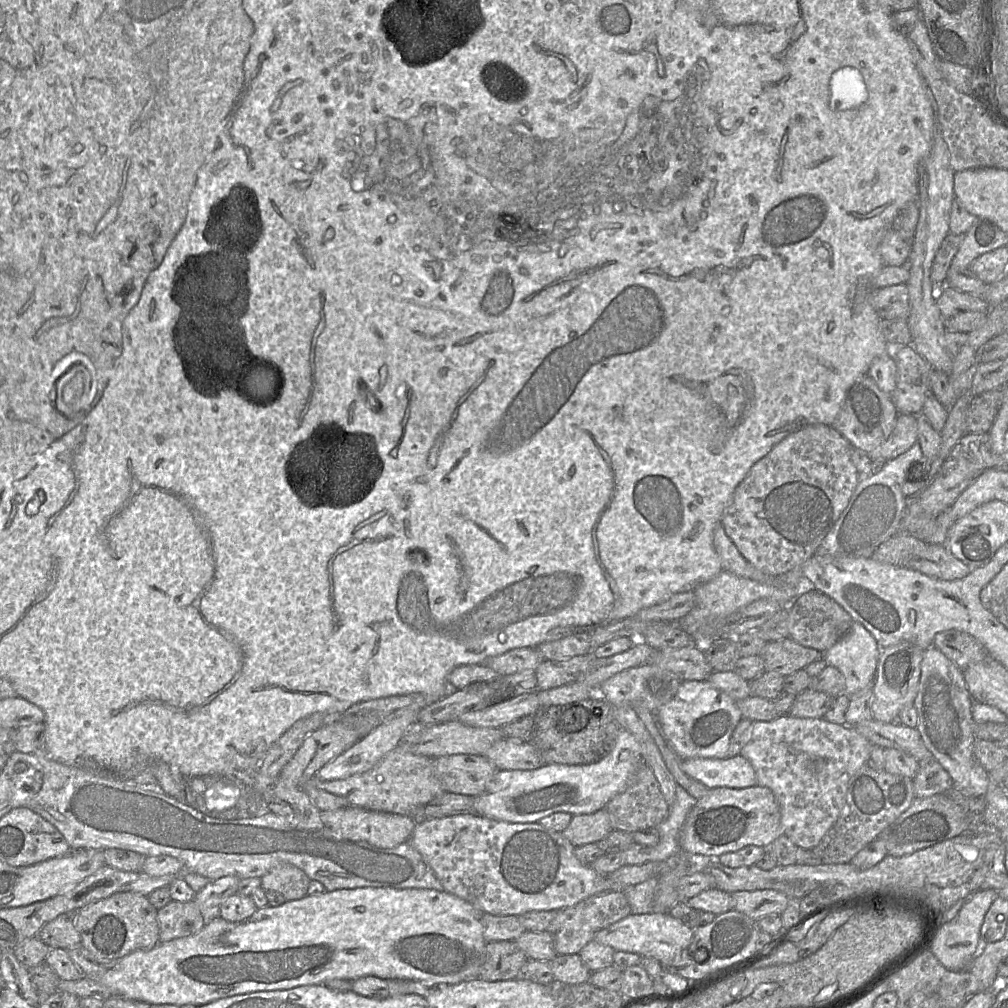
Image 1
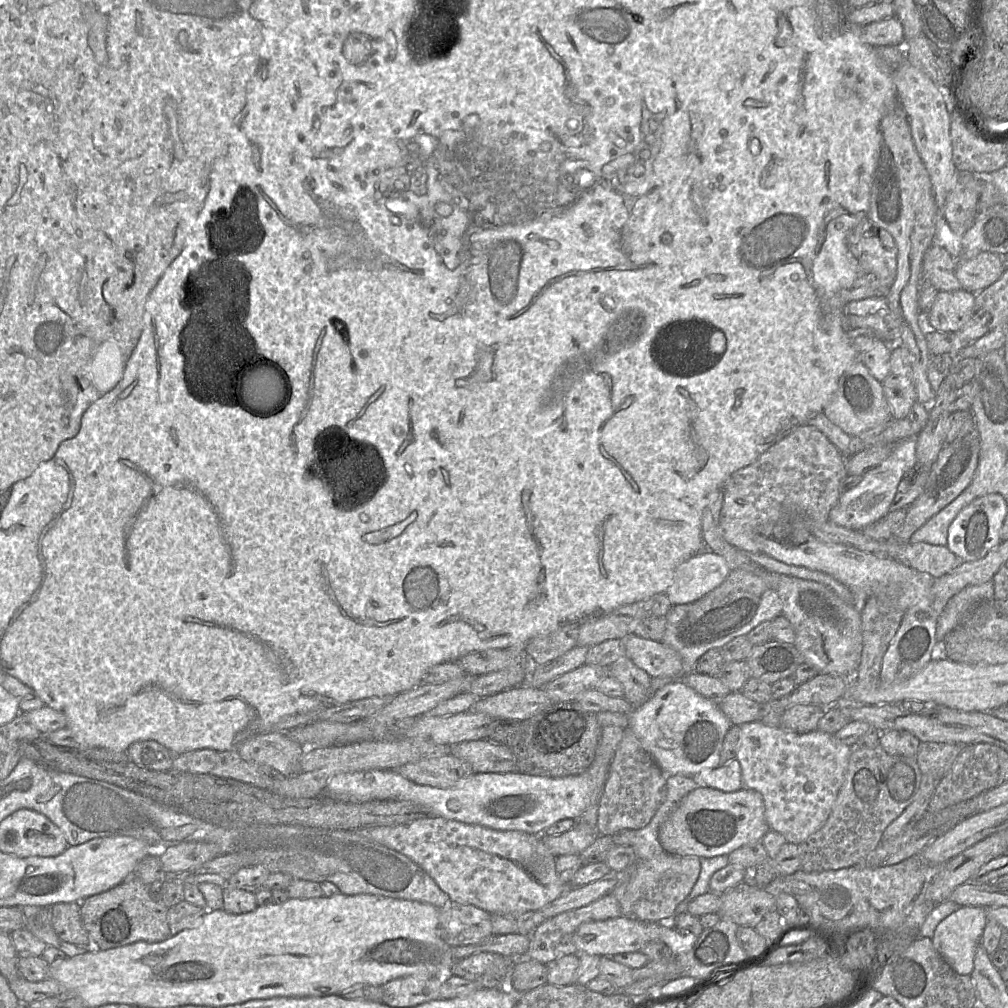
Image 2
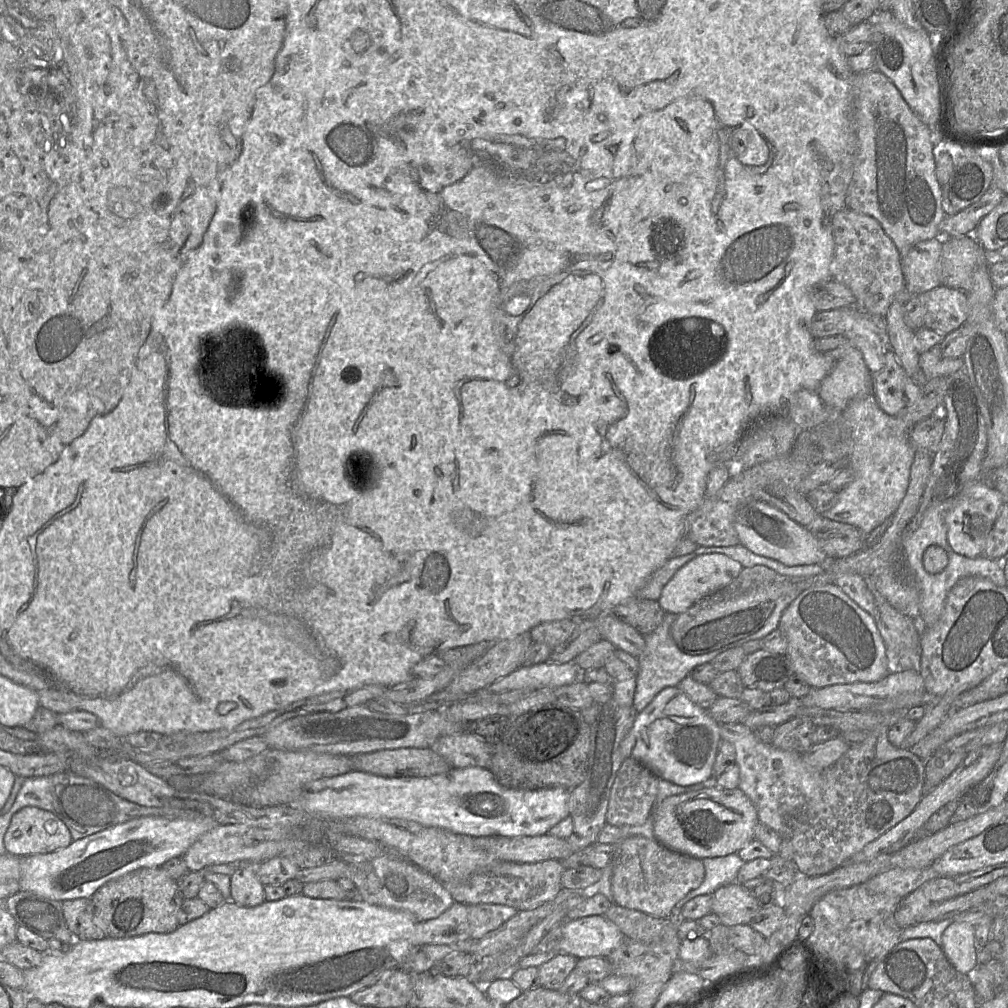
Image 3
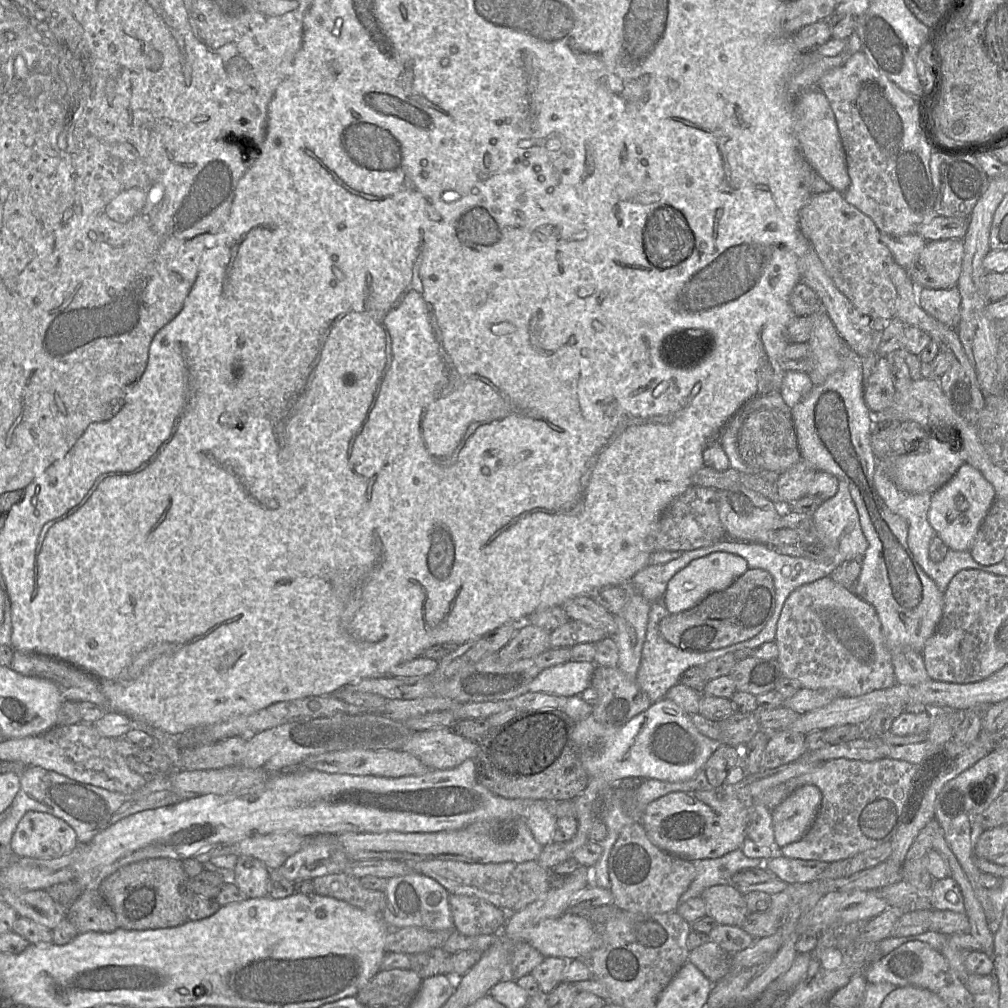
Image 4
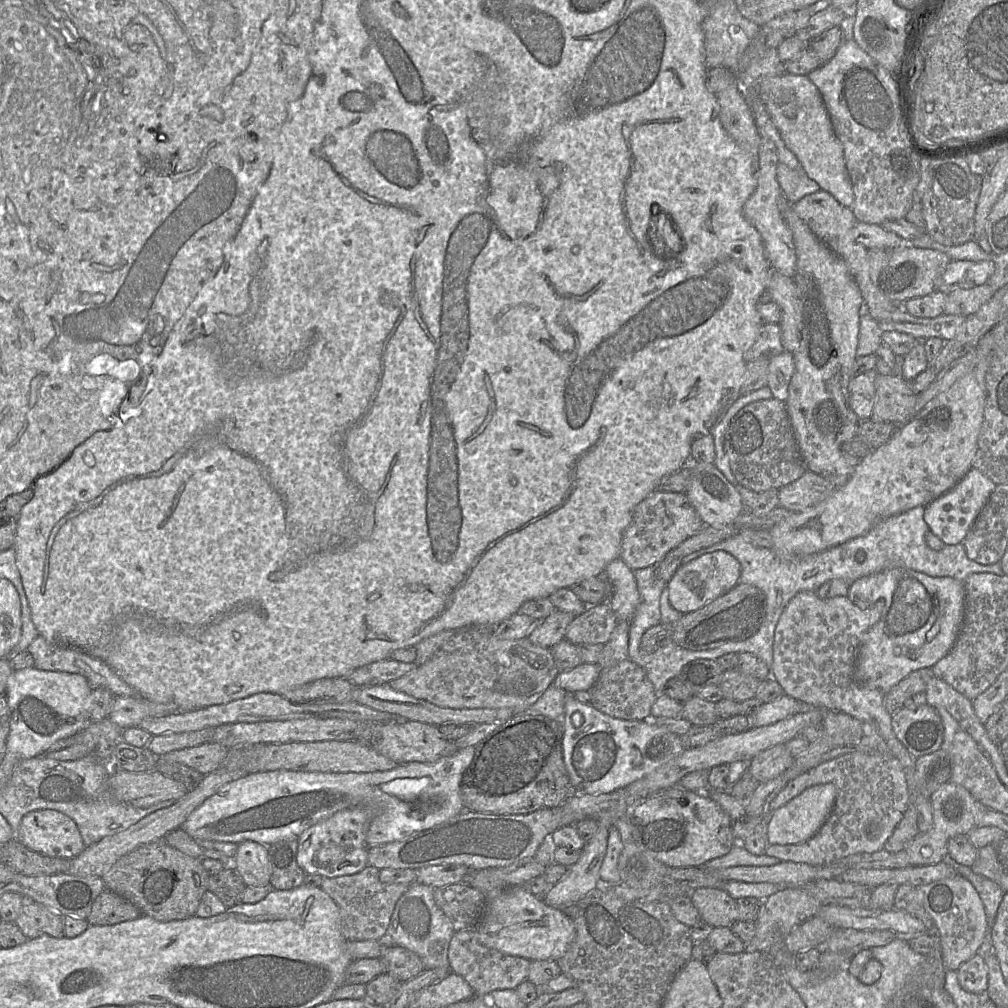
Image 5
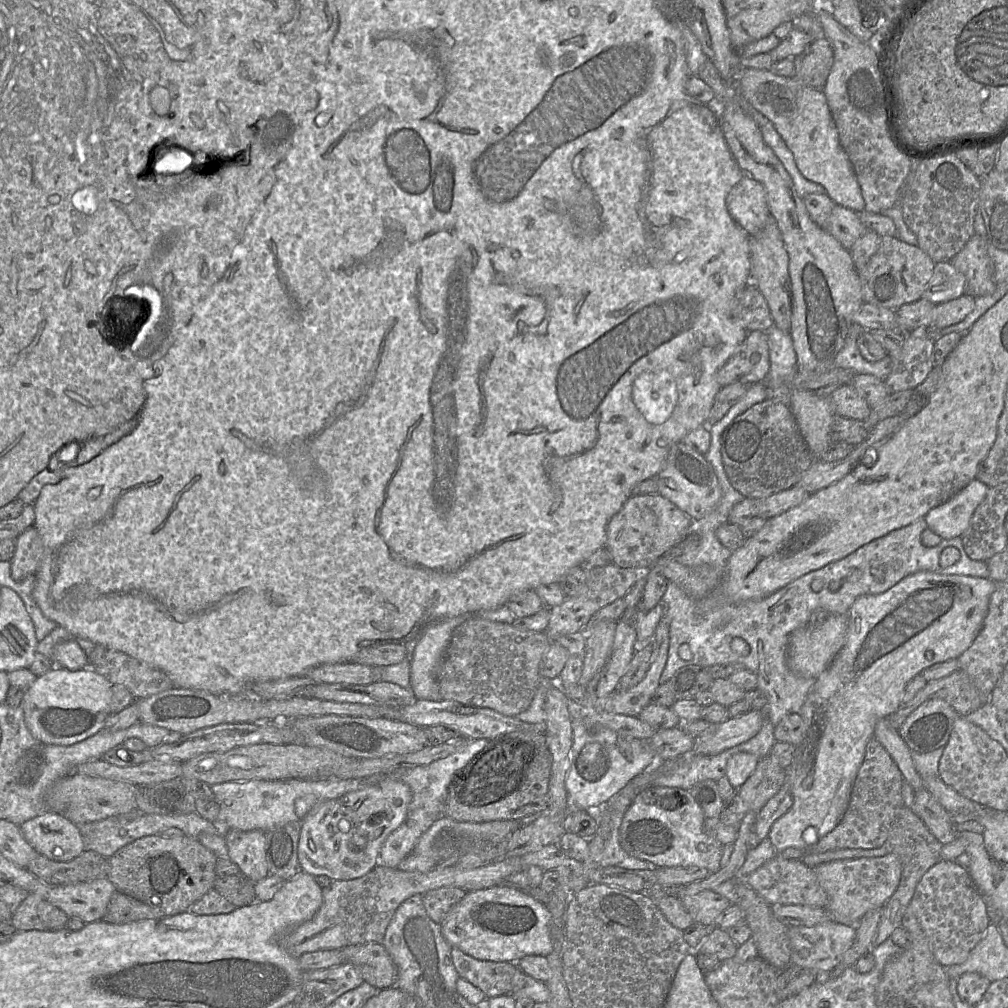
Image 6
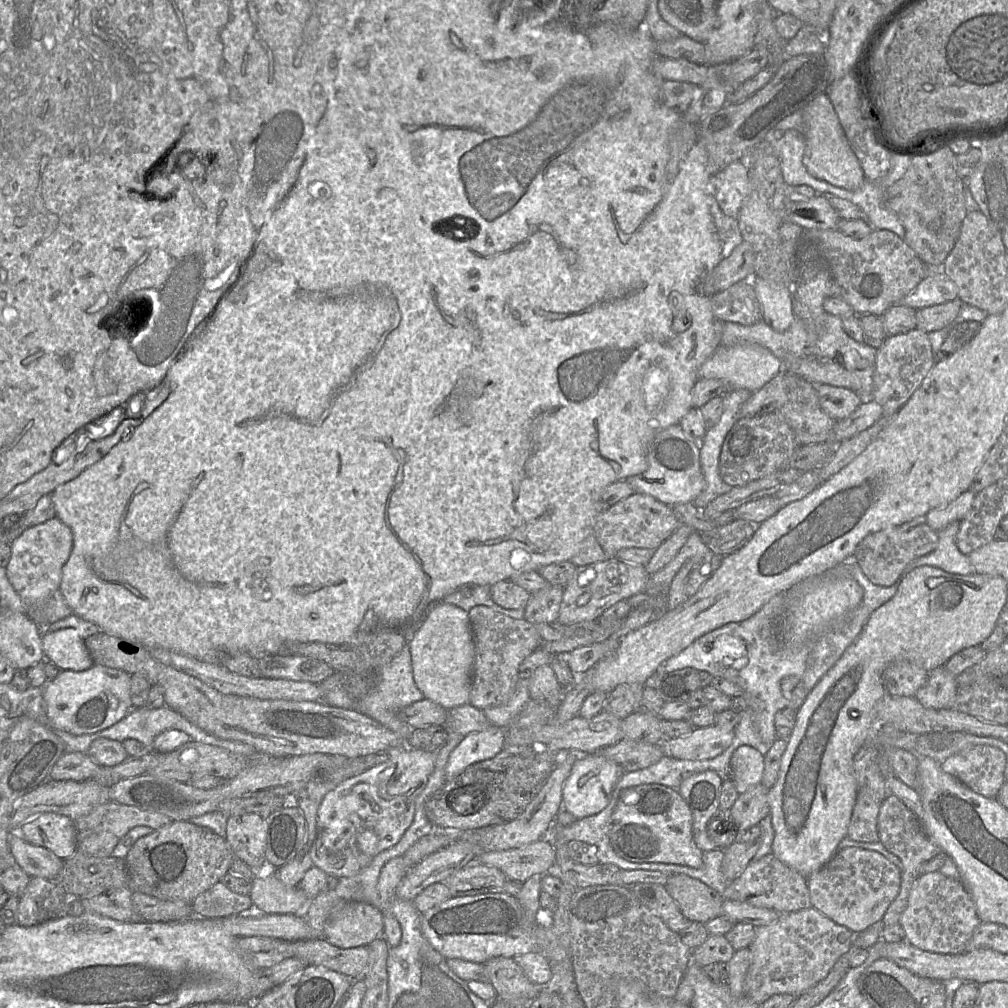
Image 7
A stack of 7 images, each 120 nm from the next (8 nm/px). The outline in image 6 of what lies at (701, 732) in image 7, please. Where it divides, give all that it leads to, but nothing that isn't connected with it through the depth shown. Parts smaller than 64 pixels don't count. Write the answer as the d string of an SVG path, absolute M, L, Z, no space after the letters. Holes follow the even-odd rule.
M751 710L746 715L716 724L712 732L696 738L693 753L713 756L753 738L766 720L765 710Z

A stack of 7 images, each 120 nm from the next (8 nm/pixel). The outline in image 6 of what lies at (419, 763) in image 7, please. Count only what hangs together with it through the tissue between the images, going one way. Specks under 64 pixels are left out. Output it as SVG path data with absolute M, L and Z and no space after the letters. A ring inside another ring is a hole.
M385 774L338 798L322 802L302 821L298 842L298 861L302 871L315 877L328 876L332 880L352 880L365 875L378 865L383 843L406 819L411 800L410 787L399 778Z

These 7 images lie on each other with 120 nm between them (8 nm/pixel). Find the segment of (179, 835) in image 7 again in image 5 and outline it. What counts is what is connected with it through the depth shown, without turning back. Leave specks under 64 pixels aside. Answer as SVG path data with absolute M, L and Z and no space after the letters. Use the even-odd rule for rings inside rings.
M163 838L140 845L123 855L101 878L106 890L130 901L142 915L168 922L183 920L195 914L203 894L208 891L209 876L201 859L170 846Z

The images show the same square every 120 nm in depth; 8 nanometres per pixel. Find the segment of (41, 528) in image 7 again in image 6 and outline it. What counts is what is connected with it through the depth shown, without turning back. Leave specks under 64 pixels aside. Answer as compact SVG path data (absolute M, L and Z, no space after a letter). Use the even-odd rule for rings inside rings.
M35 527L27 528L16 540L16 549L11 559L11 576L15 581L23 581L28 576L35 576L44 553L43 541Z

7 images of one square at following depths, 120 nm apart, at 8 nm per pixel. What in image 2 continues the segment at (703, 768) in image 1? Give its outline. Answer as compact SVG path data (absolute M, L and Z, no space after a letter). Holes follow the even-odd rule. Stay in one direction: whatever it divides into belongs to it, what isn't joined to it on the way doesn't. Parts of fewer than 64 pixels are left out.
M736 758L723 766L703 769L692 777L700 785L722 792L735 792L744 788L741 766Z

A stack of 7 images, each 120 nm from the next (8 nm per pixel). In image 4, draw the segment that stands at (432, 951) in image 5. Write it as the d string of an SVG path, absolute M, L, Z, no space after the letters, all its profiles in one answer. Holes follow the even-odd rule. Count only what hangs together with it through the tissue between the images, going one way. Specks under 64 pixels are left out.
M410 873L387 879L384 889L383 920L390 929L420 926L431 930L454 929L449 905L450 893L439 882L421 873Z

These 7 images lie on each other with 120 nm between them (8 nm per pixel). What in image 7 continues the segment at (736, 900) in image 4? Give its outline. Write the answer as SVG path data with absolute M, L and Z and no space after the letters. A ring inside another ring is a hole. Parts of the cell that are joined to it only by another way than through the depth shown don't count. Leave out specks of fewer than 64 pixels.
M671 874L664 887L690 922L705 924L721 914L723 897L697 879Z

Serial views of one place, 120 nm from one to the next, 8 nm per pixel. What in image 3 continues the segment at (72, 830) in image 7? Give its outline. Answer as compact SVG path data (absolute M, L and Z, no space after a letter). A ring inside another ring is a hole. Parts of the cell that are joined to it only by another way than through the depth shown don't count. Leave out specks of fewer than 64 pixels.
M25 807L13 816L3 842L7 854L25 857L55 852L73 840L68 827L56 815Z

